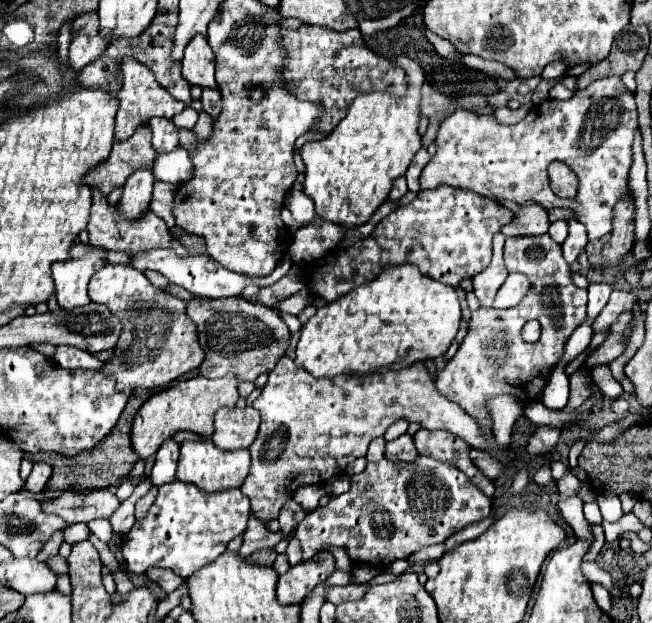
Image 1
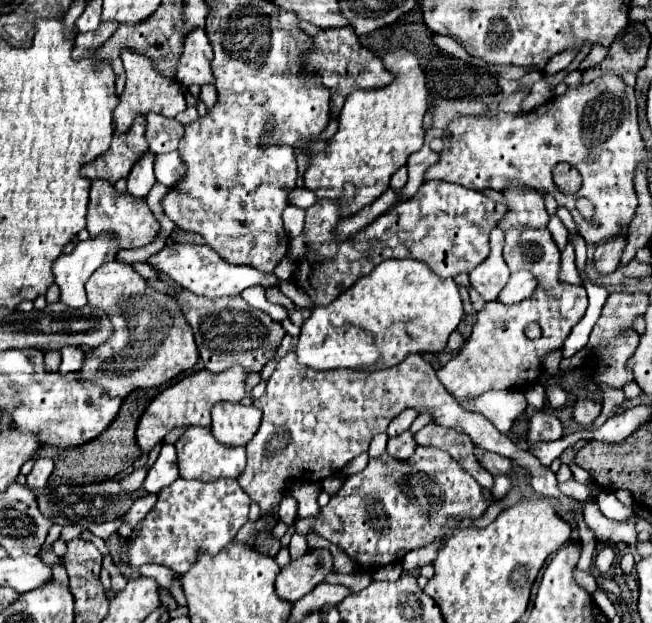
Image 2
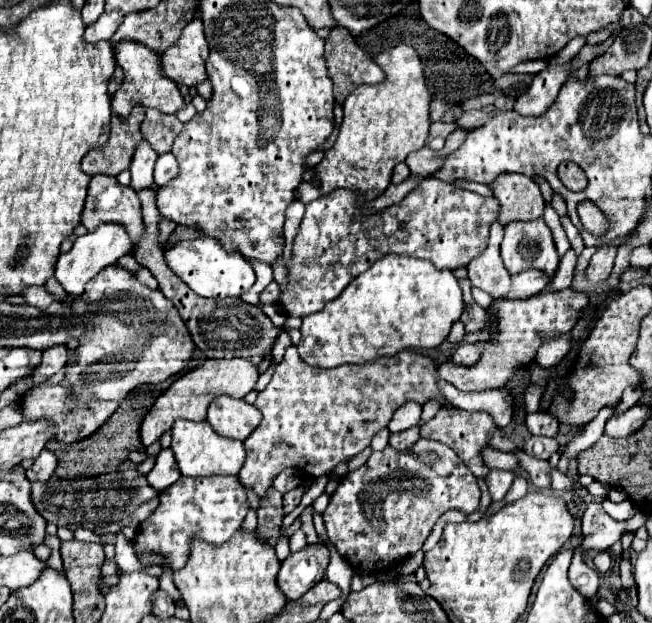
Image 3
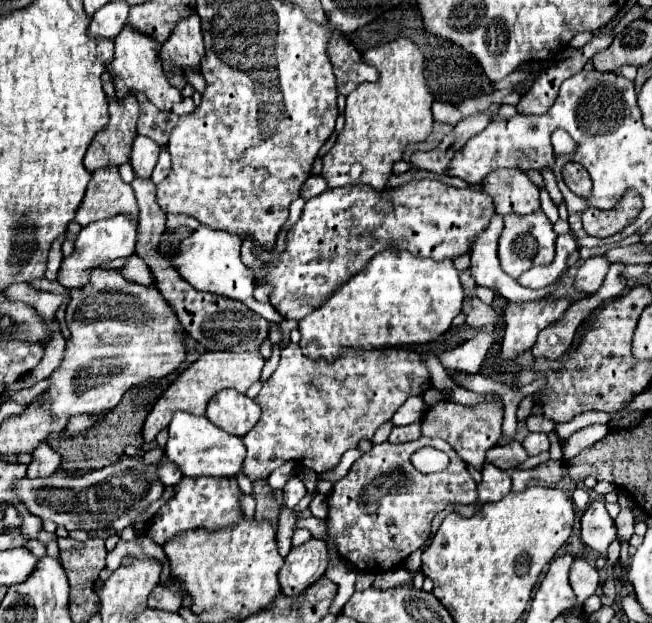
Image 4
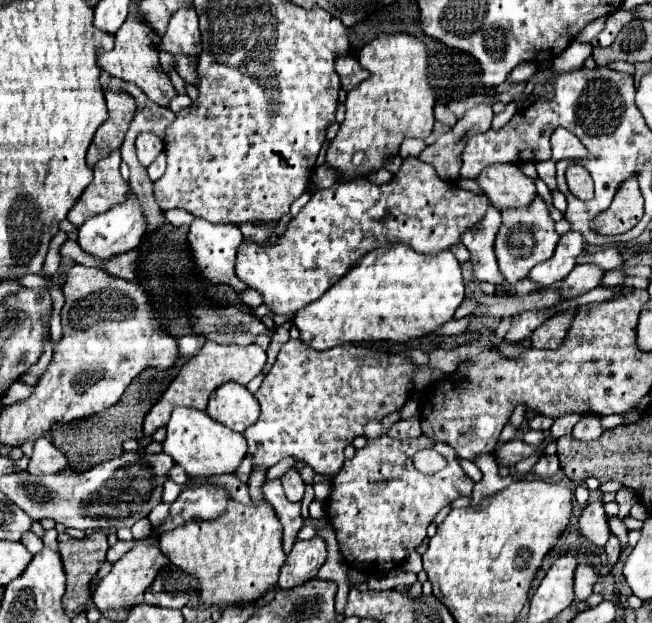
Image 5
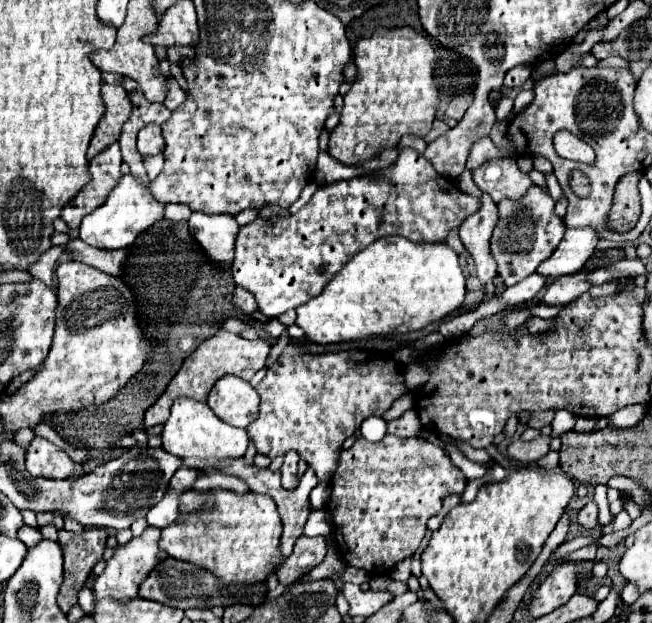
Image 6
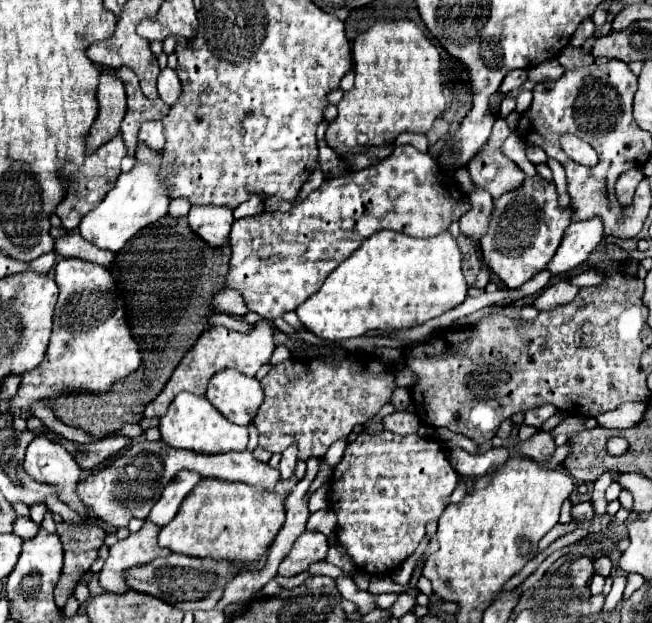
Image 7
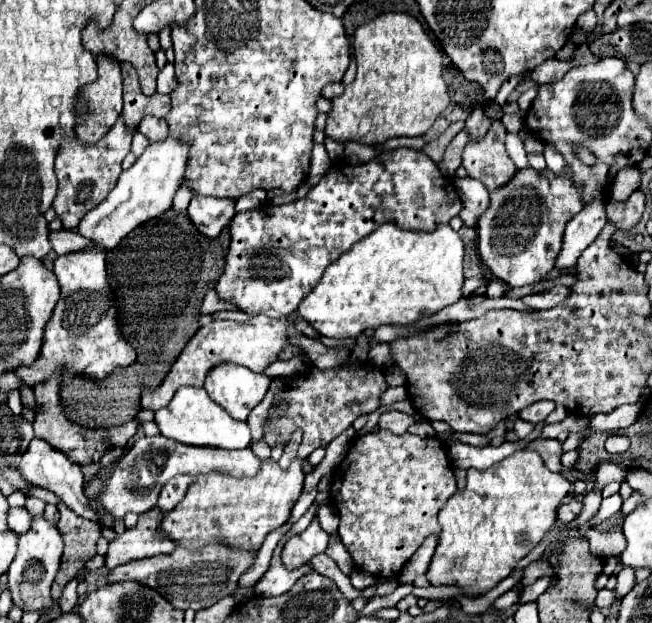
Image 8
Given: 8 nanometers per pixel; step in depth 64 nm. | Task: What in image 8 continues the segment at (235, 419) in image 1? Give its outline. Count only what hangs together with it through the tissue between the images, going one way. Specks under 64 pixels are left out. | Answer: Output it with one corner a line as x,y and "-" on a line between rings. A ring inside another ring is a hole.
222,362
214,366
204,380
204,388
214,402
218,402
232,418
246,420
250,410
264,398
272,378
238,366

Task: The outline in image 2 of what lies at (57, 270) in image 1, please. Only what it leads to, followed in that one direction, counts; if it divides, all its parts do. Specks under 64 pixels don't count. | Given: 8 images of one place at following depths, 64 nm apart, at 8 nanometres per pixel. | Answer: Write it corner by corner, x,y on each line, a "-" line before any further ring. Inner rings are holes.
102,232
94,238
88,238
84,242
78,242
76,248
70,254
62,254
56,264
54,264
54,282
60,286
60,300
72,308
82,308
86,306
86,292
84,292
84,284
86,280
94,274
94,270
98,270
102,264
116,260
120,250
120,240
116,234
112,232

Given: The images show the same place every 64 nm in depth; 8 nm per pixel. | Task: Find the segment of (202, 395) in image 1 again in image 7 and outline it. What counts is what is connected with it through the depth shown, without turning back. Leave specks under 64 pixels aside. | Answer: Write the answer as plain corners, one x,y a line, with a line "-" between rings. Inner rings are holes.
266,318
258,320
256,324
250,326
250,332
242,334
242,332
236,332
236,330
230,330
226,326
208,326
200,338
196,340
196,344
184,354
184,358
180,360
180,364
176,366
174,374
170,376
170,380
166,382
164,390
152,400
146,404
146,410
144,410
144,416
152,418
160,418
168,404
174,400
174,396
182,390
188,390
188,392
194,392
194,394
204,394
206,392
206,384
210,380
210,376
214,372
220,372
224,368
236,368
248,376
254,376
264,364
270,362
270,356
274,352
276,344
274,344
274,324

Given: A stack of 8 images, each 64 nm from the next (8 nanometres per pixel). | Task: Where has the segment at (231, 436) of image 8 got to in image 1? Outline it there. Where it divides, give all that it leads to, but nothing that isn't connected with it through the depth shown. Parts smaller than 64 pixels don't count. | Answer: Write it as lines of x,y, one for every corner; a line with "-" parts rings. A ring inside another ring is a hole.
198,436
198,440
186,440
180,444
180,460
178,460
178,472
176,478
182,482
196,482
198,488
206,492
224,490
224,488
236,488
244,482
244,476
250,468
250,454
248,450
220,450
210,436

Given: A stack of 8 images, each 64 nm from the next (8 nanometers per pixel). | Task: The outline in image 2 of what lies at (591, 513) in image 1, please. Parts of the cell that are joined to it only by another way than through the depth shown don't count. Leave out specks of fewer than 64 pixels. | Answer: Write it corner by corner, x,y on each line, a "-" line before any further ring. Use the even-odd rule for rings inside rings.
596,502
584,506
584,522
594,532
596,542
600,544
616,544
626,542
628,546
636,546
636,522
630,518
626,522
616,522
606,518

